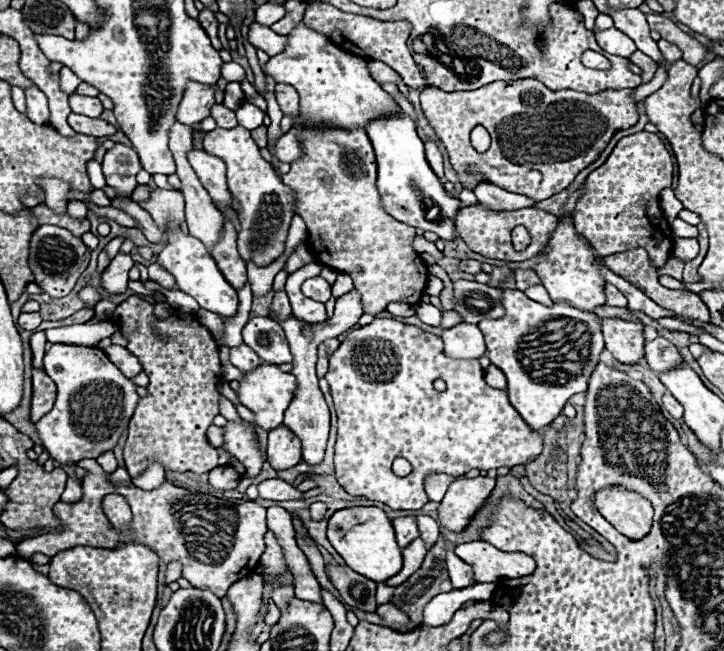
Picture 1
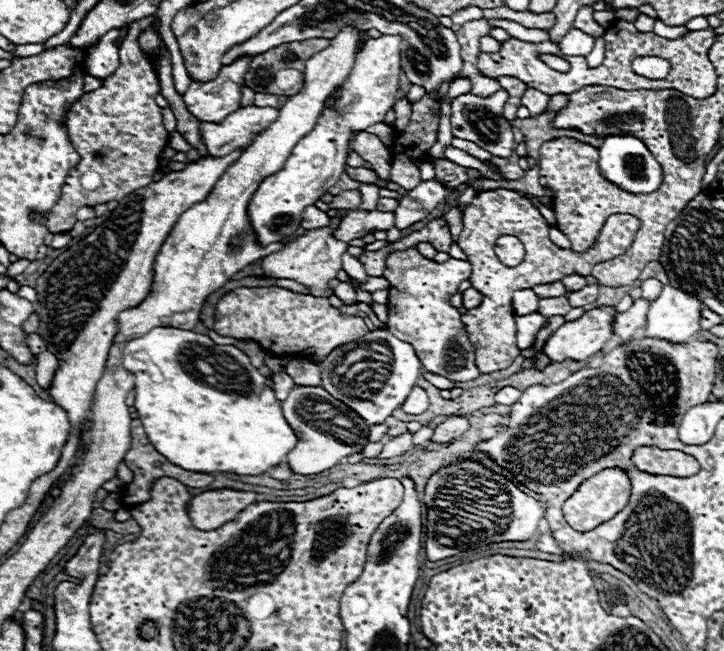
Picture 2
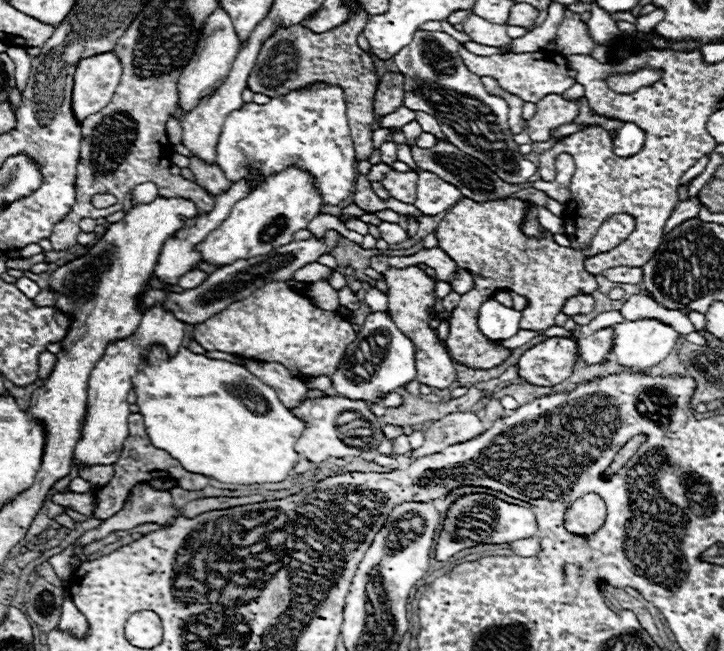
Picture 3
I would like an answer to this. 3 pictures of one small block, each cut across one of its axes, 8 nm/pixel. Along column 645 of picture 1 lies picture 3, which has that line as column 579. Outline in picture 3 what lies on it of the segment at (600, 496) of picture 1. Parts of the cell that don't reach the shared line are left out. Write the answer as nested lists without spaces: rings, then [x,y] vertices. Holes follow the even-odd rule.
[[[584,494],[564,514],[564,526],[576,536],[590,536],[606,522],[606,502],[598,494]]]

